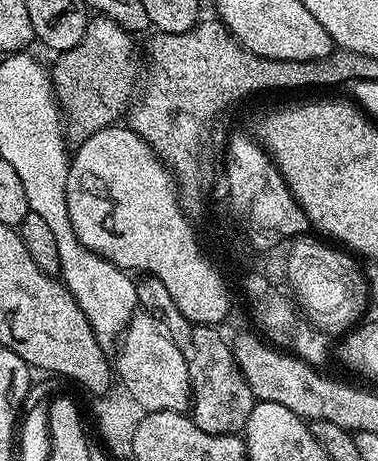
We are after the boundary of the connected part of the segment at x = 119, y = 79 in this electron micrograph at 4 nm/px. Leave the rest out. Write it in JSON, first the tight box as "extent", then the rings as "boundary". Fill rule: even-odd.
{"extent":[51,16,139,147],"boundary":[[[93,16],[87,24],[87,32],[83,32],[83,40],[79,40],[75,48],[56,55],[57,63],[51,66],[53,93],[63,111],[63,133],[70,147],[80,146],[83,140],[95,136],[95,132],[126,117],[139,86],[137,46],[133,38],[134,35],[115,24],[115,20]]]}

